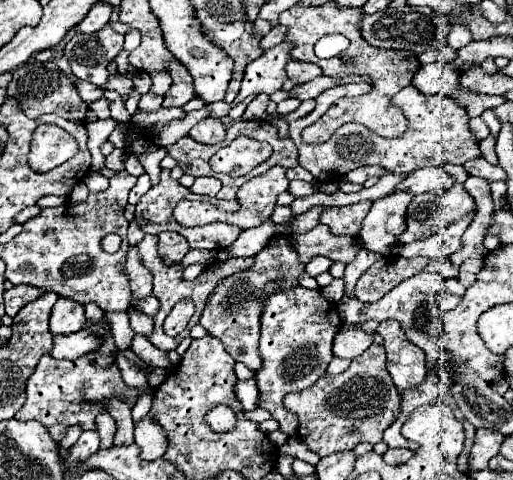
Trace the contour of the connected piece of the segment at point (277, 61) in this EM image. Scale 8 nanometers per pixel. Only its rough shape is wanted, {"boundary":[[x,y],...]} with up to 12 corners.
{"boundary":[[290,44],[266,50],[248,68],[234,98],[282,88]]}

